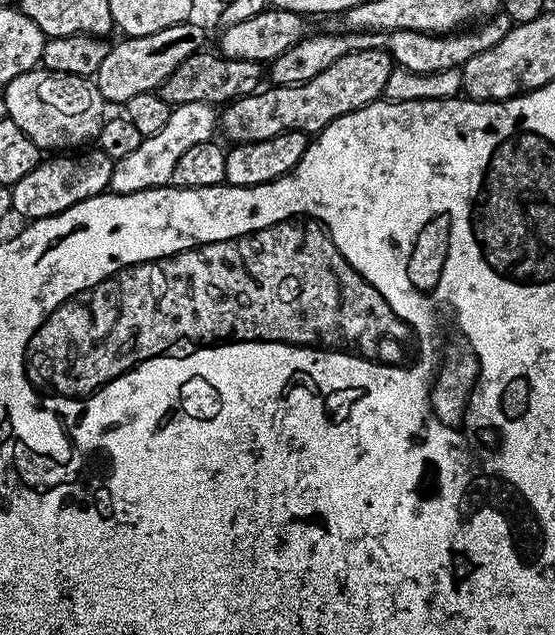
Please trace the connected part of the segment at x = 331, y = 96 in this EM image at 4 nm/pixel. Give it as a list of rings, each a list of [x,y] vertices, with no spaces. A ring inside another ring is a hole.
[[[353,50],[340,56],[336,64],[328,64],[312,80],[295,86],[271,85],[270,90],[262,88],[234,99],[221,111],[221,133],[226,133],[225,141],[230,144],[272,140],[272,136],[285,130],[299,130],[313,136],[332,124],[332,120],[379,101],[385,95],[388,76],[392,76],[394,69],[396,63],[386,50]]]

